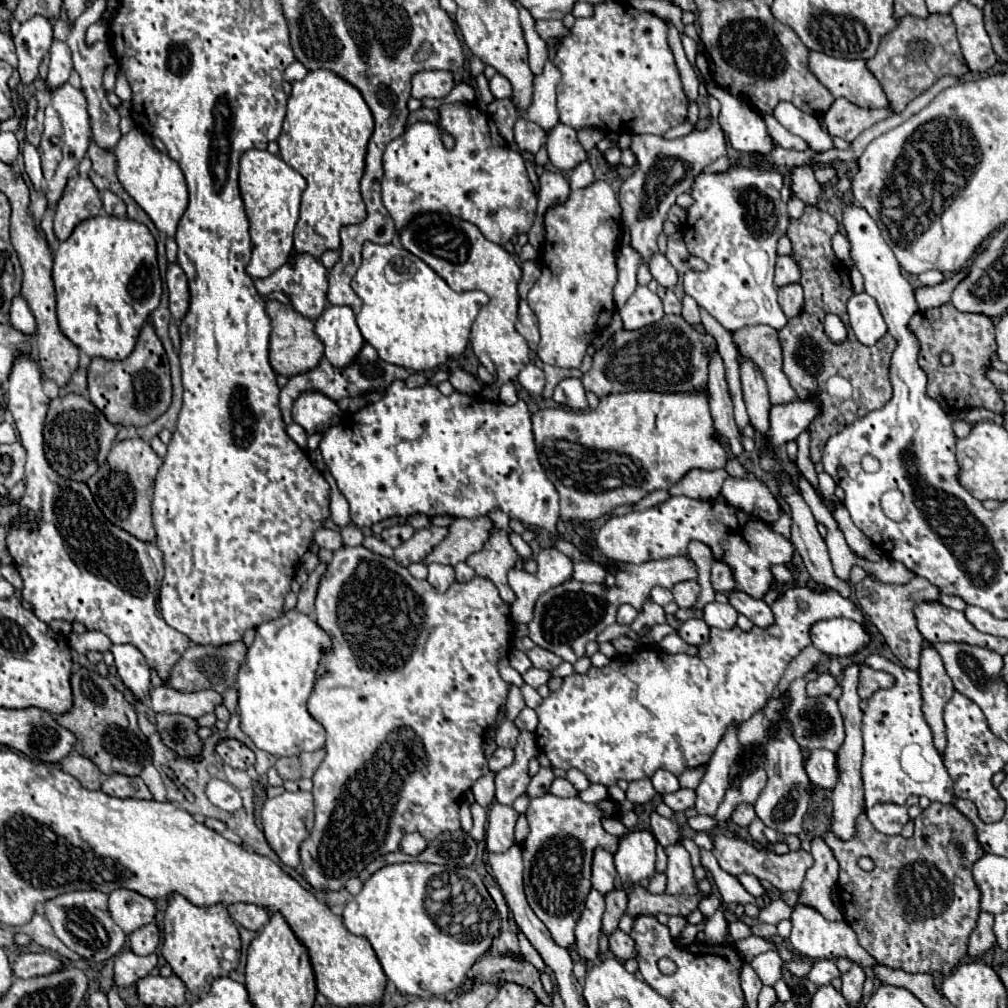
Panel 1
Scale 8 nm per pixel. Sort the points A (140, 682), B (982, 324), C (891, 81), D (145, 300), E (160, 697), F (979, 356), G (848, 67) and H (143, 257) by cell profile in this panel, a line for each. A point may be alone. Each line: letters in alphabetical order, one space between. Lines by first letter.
A
B F
C
D H
E
G

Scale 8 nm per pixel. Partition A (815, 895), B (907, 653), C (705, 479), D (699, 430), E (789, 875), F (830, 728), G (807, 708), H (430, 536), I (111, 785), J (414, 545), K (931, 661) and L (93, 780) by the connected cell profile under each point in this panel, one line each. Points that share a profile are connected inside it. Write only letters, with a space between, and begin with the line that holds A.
A
B
C
D
E
F G
H J
I
K
L

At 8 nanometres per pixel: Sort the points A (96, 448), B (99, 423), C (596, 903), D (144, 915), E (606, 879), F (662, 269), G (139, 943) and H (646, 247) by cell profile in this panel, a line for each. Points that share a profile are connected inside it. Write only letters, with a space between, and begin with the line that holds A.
A B
C
D
E
F
G
H

